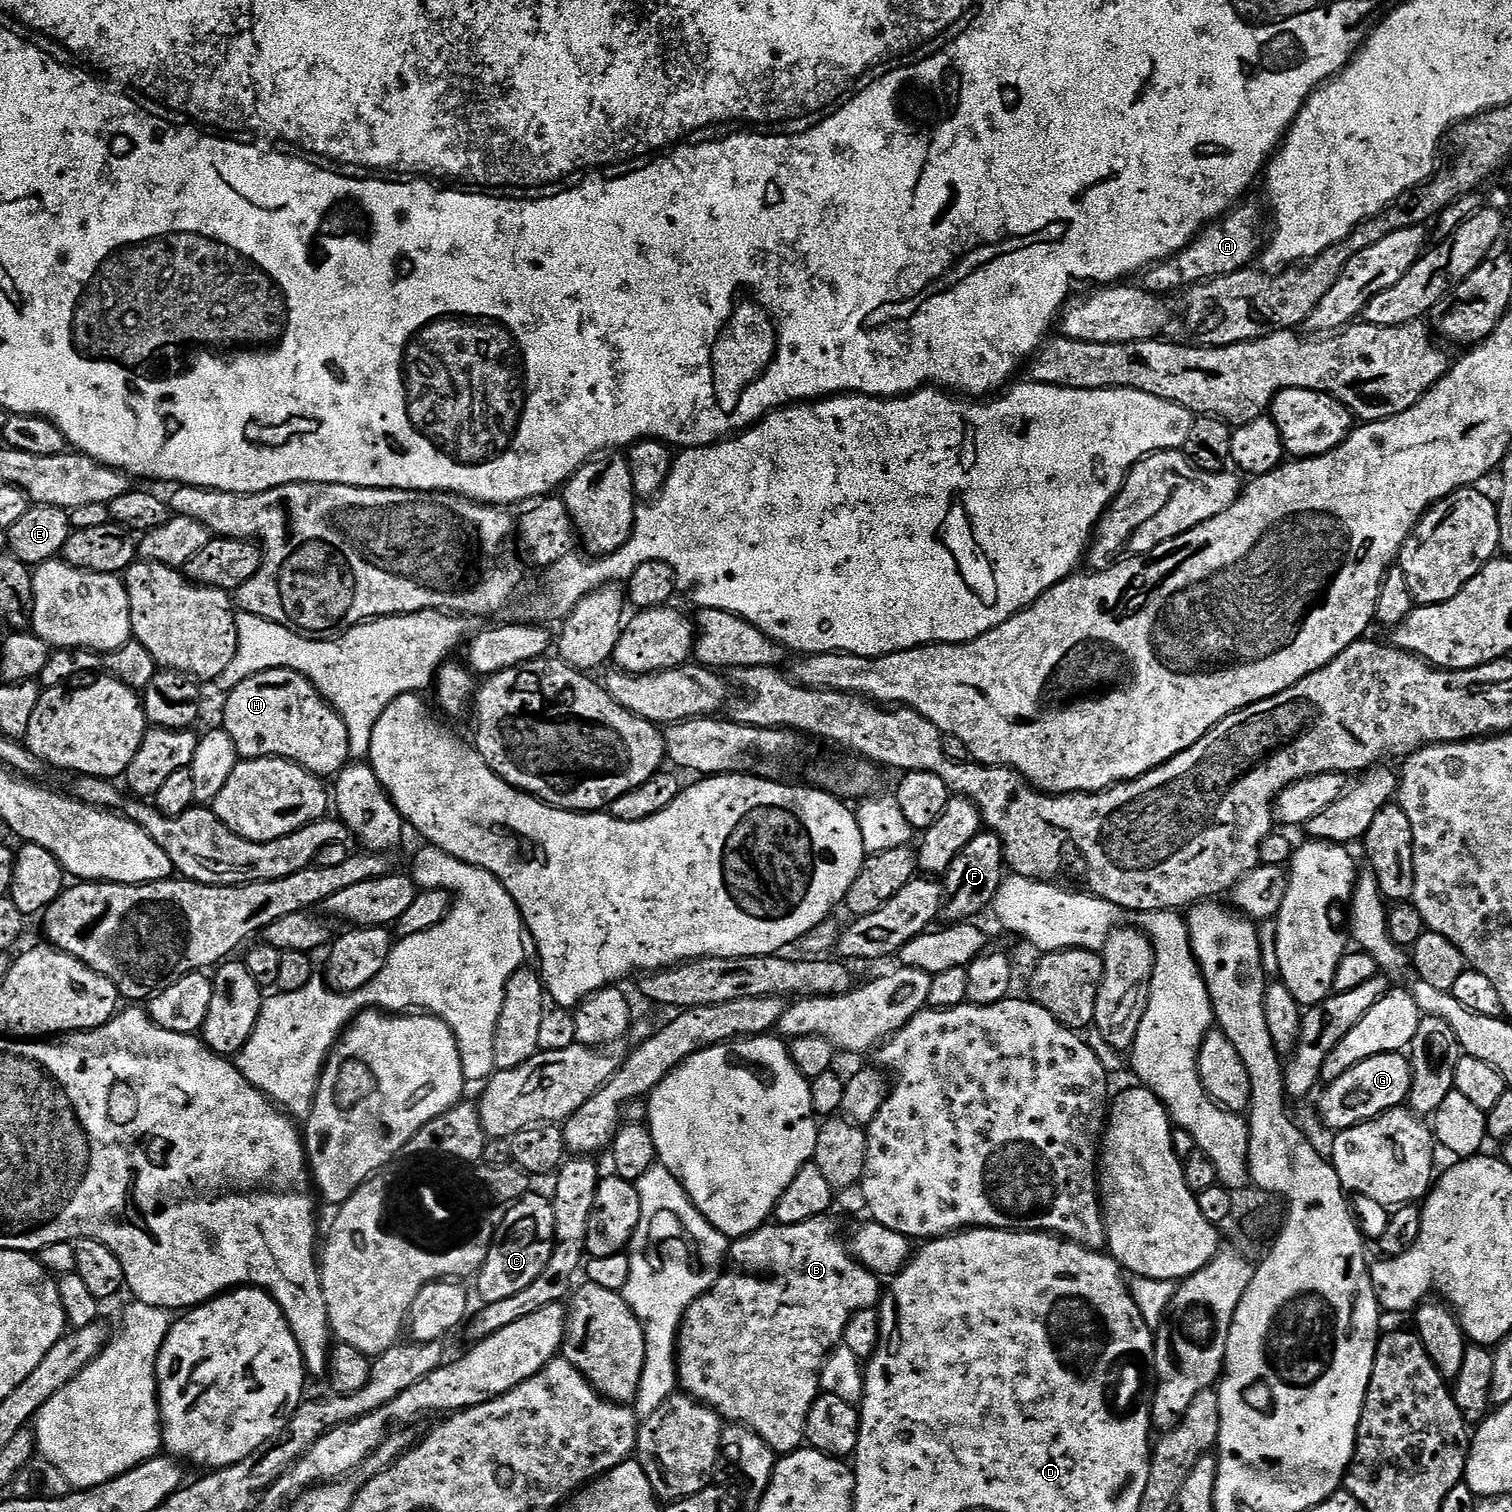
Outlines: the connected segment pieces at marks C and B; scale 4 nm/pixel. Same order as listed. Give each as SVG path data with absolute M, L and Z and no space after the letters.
M529 1194L515 1201L512 1208L494 1228L492 1244L486 1254L486 1262L480 1267L475 1277L476 1288L480 1291L484 1304L502 1302L502 1298L510 1298L518 1294L518 1290L526 1290L538 1274L550 1262L550 1254L554 1244L554 1210L551 1199L547 1195Z
M819 1216L810 1222L798 1222L797 1224L778 1224L769 1222L763 1228L752 1232L749 1236L741 1236L740 1239L731 1241L730 1259L726 1267L721 1271L716 1284L706 1294L699 1296L686 1311L684 1320L680 1323L680 1338L676 1341L676 1374L678 1384L687 1395L712 1408L725 1421L733 1425L744 1425L750 1431L760 1435L776 1454L787 1454L796 1451L805 1443L804 1431L806 1430L806 1418L810 1414L810 1406L814 1406L816 1397L821 1395L820 1367L829 1352L843 1341L844 1330L848 1320L858 1310L876 1308L882 1295L881 1277L875 1276L870 1270L866 1270L852 1255L849 1245L840 1241L836 1233L836 1224L828 1216Z

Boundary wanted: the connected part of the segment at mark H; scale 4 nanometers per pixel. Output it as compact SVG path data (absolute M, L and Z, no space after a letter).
M285 668L266 670L234 686L234 690L223 699L222 727L226 734L230 734L230 738L234 738L236 754L240 760L278 756L282 760L293 760L294 763L301 764L308 772L321 778L335 777L349 763L350 738L346 734L346 722L342 722L340 715L302 674Z

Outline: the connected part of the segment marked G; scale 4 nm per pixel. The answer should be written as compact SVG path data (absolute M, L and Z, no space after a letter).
M1387 1052L1366 1062L1358 1062L1354 1070L1346 1070L1342 1078L1324 1084L1320 1096L1320 1120L1333 1133L1358 1126L1364 1120L1372 1120L1392 1108L1401 1107L1407 1101L1412 1081L1412 1061L1404 1052Z

